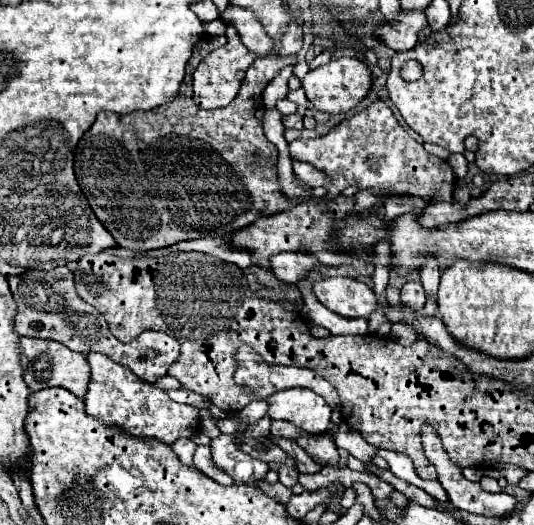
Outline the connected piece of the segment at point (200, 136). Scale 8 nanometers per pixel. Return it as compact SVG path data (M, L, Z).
M224 35L200 37L200 41L194 45L192 57L186 65L184 81L174 101L144 113L100 113L76 147L74 171L82 193L86 195L100 223L112 233L112 237L122 249L138 253L168 247L178 241L230 235L242 227L252 225L260 215L274 215L290 209L296 203L308 201L308 197L288 199L284 193L280 195L276 171L278 149L266 139L262 129L262 91L280 73L280 69L296 63L296 55L258 57L248 69L236 99L228 107L200 109L192 101L192 73L208 53L212 53L224 43Z

